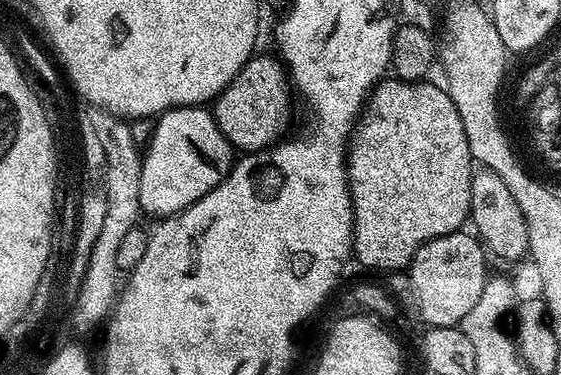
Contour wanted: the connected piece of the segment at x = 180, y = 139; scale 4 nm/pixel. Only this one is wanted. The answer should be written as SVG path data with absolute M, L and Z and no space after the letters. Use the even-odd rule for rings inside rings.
M204 106L172 108L155 117L153 124L156 125L152 128L152 141L142 152L141 213L155 218L177 216L228 177L234 163L234 149Z

